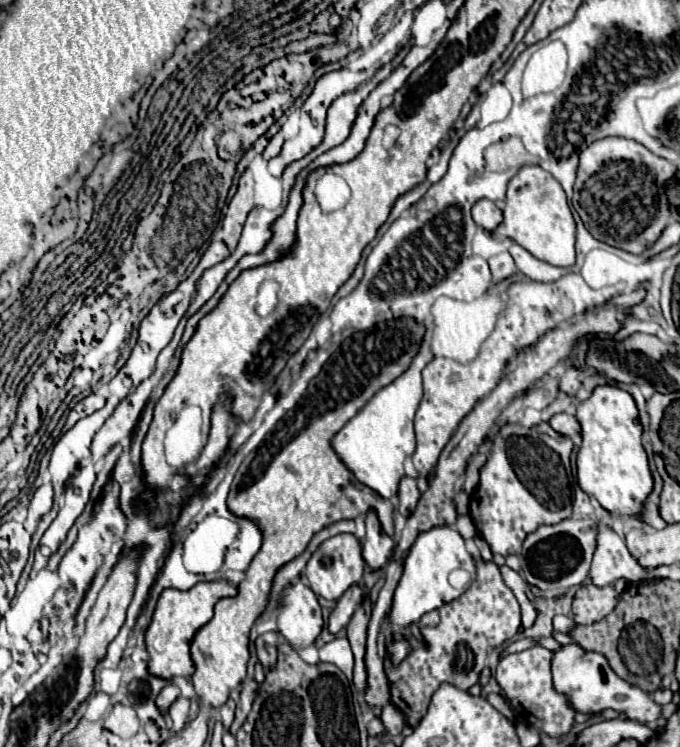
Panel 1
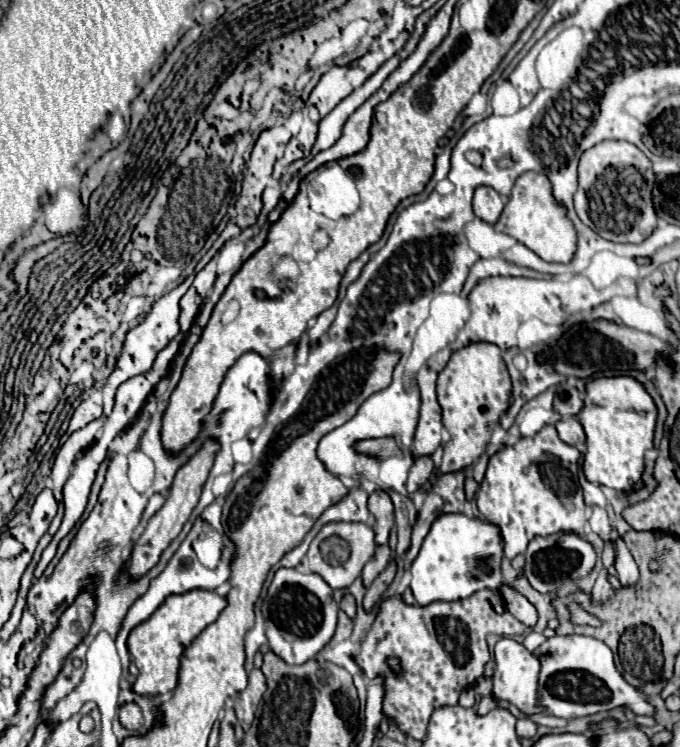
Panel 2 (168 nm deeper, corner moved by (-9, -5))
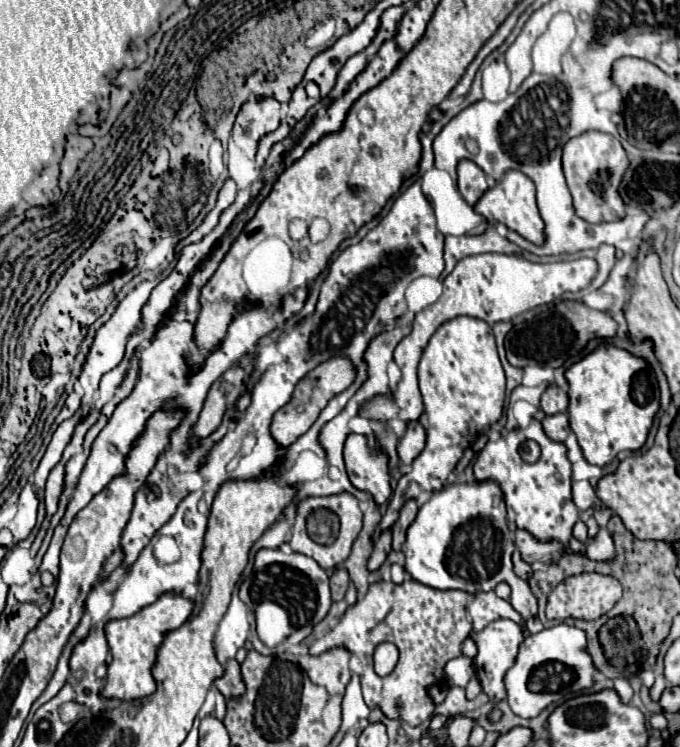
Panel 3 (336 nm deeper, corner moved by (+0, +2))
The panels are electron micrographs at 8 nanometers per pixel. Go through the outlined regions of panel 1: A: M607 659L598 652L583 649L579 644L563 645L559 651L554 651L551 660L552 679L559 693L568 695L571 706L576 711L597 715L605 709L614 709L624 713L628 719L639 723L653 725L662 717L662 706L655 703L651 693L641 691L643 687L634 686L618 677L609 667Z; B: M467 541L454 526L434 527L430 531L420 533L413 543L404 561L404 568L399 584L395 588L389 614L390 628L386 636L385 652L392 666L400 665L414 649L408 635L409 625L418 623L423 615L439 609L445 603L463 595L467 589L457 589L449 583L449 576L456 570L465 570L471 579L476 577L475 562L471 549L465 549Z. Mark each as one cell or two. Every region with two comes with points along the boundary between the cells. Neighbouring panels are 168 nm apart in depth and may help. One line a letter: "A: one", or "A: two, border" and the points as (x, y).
A: one
B: one

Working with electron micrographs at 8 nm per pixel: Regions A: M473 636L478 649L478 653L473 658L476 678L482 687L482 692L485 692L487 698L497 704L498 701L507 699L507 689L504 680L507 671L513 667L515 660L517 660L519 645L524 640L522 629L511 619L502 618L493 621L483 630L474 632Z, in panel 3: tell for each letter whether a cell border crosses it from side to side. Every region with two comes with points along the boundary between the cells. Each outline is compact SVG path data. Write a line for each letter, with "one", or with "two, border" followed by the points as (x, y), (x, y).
A: one

